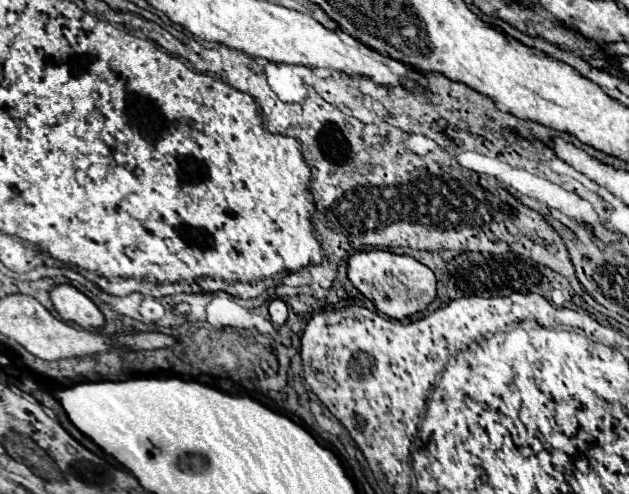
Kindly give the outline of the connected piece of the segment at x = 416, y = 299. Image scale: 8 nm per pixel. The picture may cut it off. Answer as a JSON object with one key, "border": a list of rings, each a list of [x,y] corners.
{"border":[[[368,250],[350,256],[348,278],[378,308],[378,312],[396,320],[404,320],[406,316],[426,310],[428,304],[436,298],[434,272],[412,256],[394,254],[388,250]]]}

